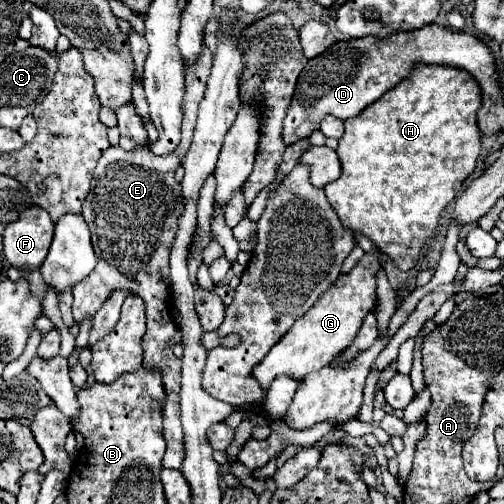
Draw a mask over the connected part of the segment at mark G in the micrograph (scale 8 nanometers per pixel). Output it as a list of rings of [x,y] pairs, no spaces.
[[[377,250],[365,254],[349,274],[341,274],[337,282],[321,294],[321,298],[307,314],[295,320],[289,332],[269,350],[263,362],[259,362],[251,372],[251,376],[263,390],[269,390],[271,382],[281,374],[289,374],[295,380],[303,380],[307,374],[327,366],[331,358],[335,358],[345,346],[351,344],[351,340],[359,332],[363,316],[371,310],[371,304],[375,304],[375,272],[379,270],[379,266],[381,260]]]

